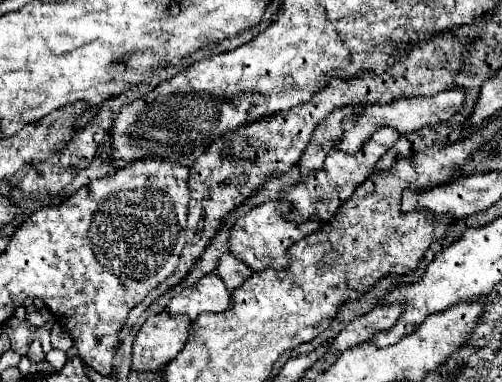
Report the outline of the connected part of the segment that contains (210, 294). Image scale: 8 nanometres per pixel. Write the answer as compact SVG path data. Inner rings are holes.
M209 273L195 285L175 293L165 311L169 315L187 315L191 321L195 321L201 313L223 313L229 309L229 297L231 293L223 281L219 281L215 273Z

